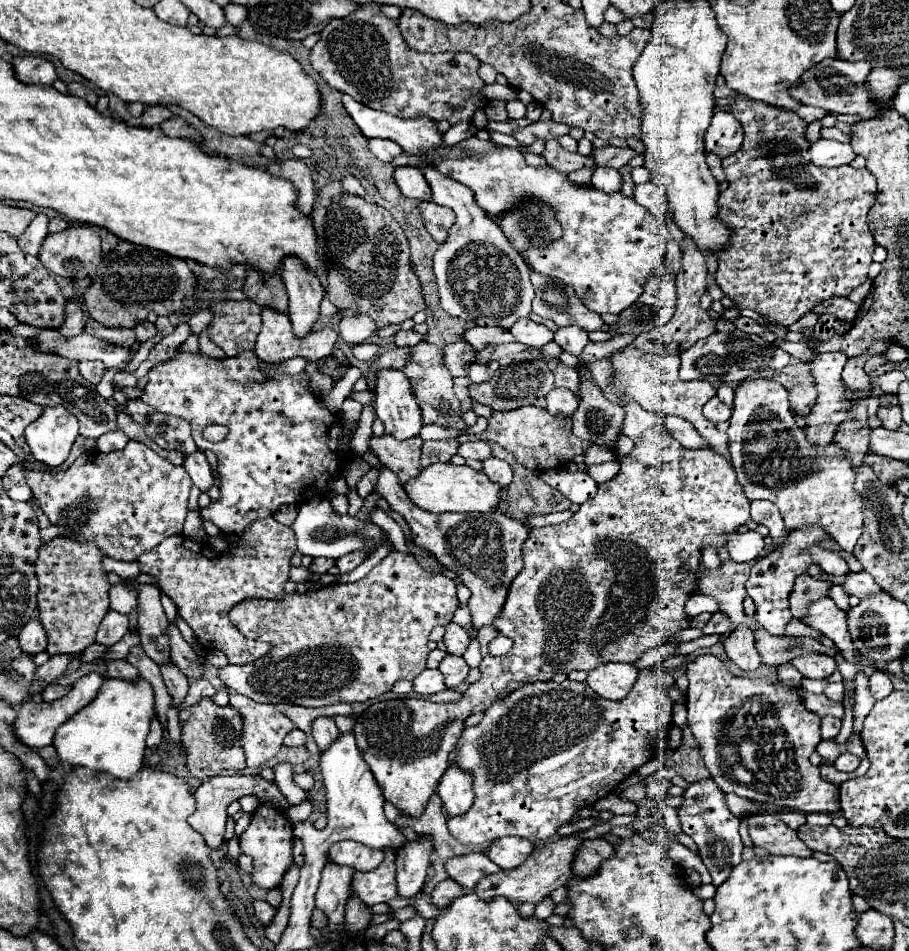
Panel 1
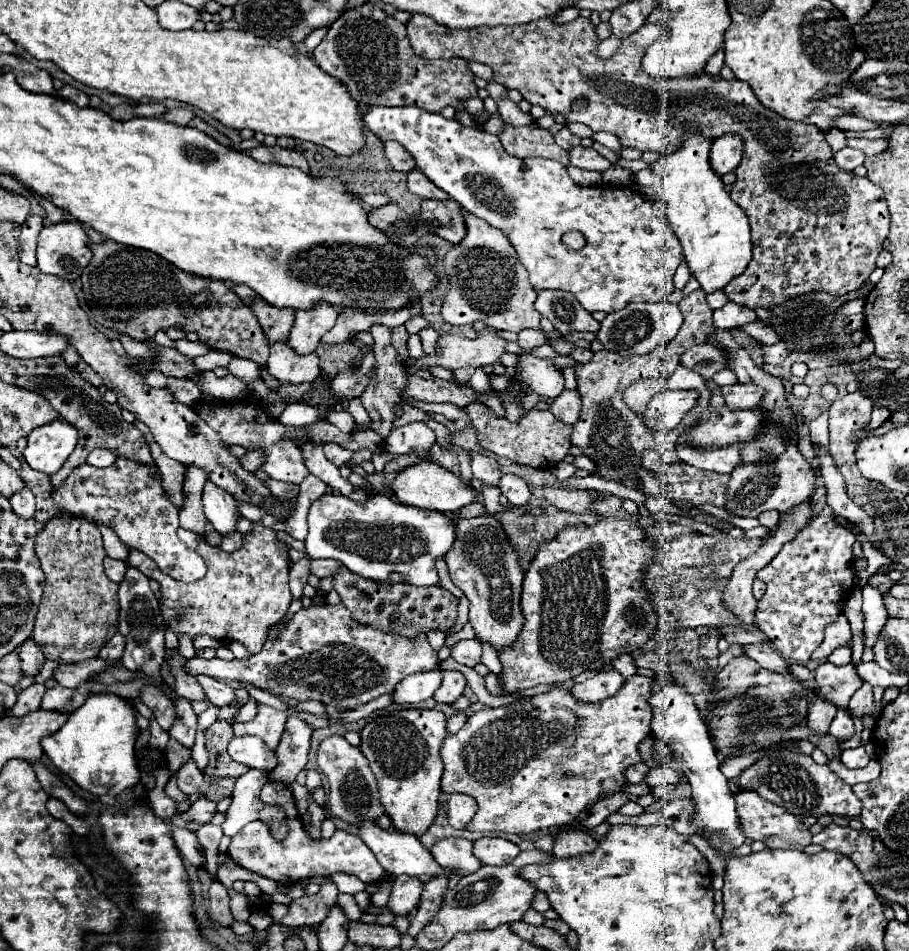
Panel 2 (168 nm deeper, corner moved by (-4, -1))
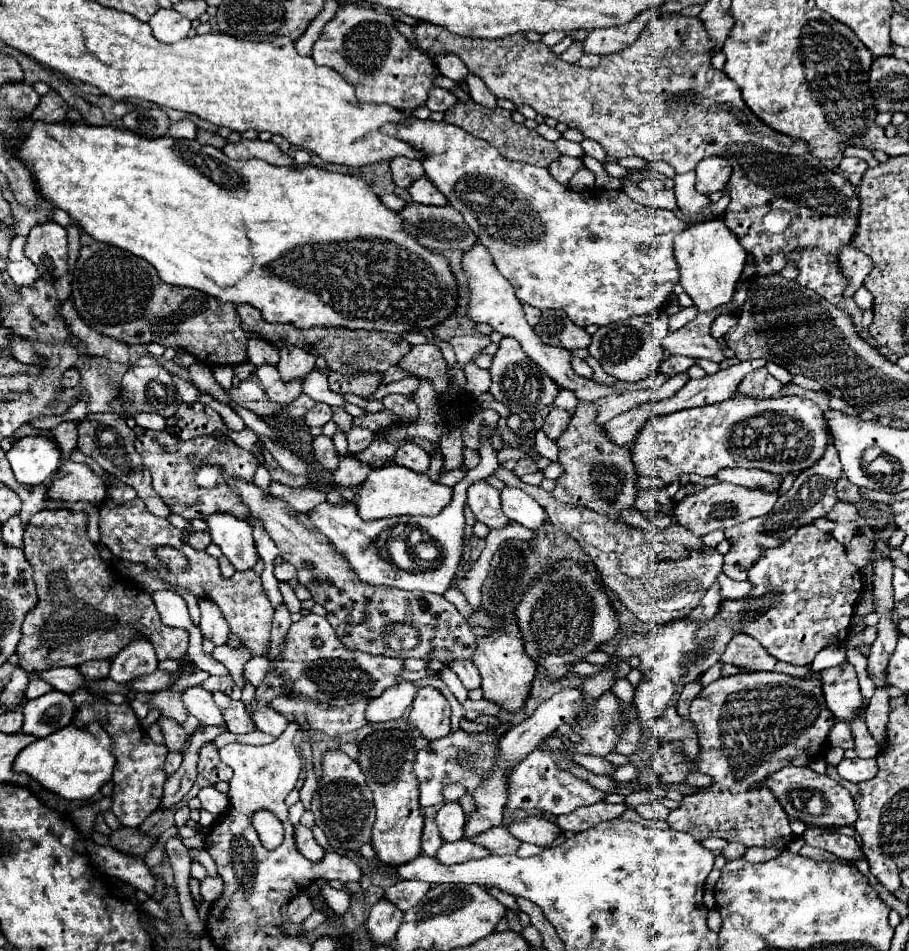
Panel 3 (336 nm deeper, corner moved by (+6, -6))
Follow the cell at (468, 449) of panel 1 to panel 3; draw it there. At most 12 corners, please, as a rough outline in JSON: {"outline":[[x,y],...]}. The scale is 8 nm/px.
{"outline":[[483,479],[467,489],[473,515],[491,529],[509,519],[499,491]]}

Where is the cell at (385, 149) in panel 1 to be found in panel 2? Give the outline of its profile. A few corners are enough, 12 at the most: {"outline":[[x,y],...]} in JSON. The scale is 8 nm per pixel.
{"outline":[[387,142],[391,166],[399,172],[417,168],[415,158],[399,142]]}

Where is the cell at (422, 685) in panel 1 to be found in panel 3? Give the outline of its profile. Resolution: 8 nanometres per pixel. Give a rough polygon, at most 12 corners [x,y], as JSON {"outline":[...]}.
{"outline":[[399,681],[369,701],[367,721],[399,719],[417,697],[411,681]]}

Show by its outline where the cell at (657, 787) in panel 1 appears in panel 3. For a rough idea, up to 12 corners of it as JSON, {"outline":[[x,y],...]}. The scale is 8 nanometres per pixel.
{"outline":[[577,757],[577,763],[595,775],[611,775],[617,765],[603,757]]}

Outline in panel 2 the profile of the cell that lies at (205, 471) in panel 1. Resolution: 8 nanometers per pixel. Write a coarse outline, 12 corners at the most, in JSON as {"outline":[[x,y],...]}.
{"outline":[[205,482],[207,520],[221,536],[237,530],[241,512],[225,490]]}

